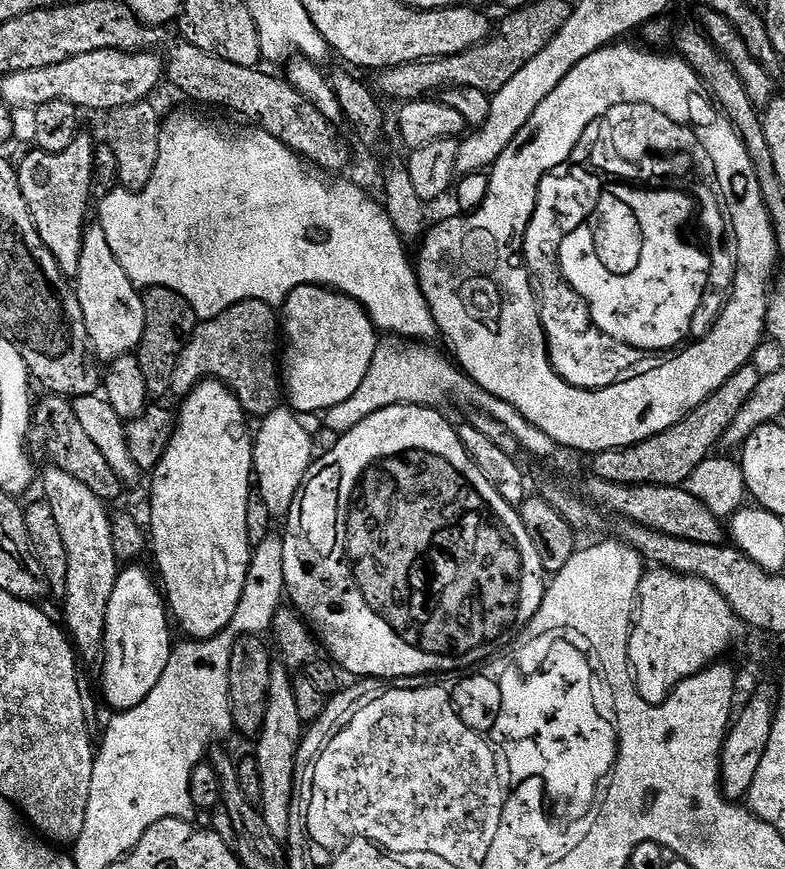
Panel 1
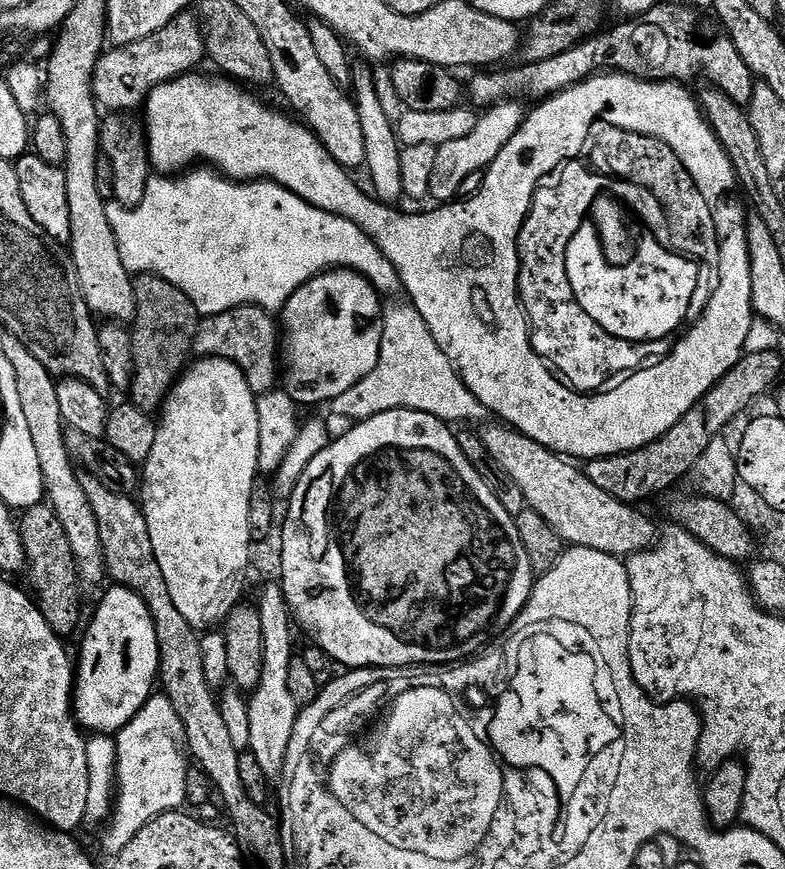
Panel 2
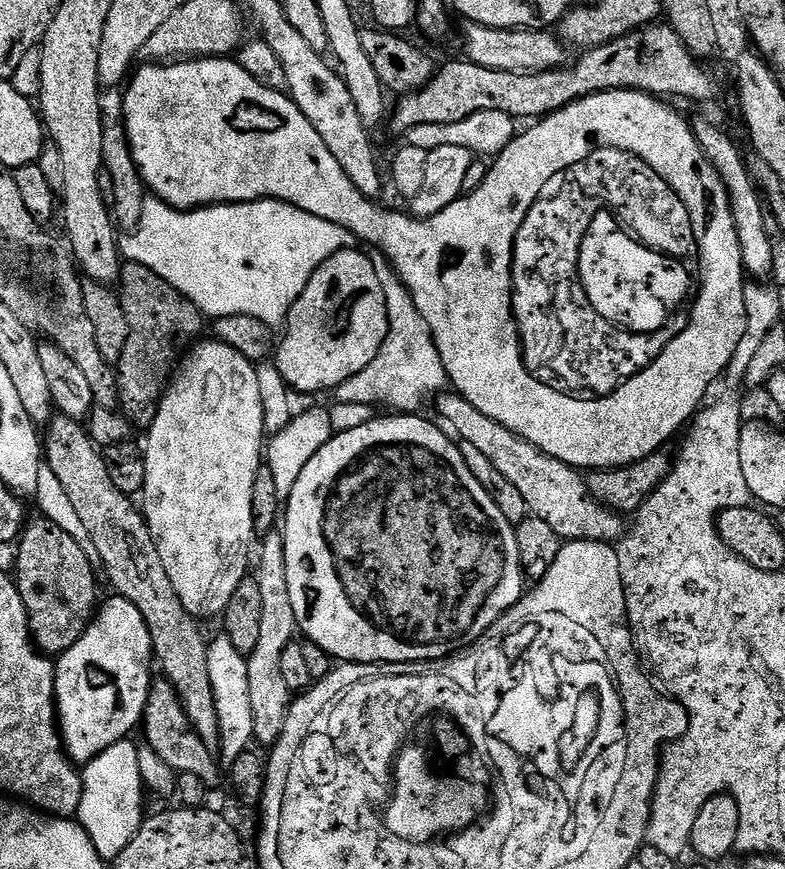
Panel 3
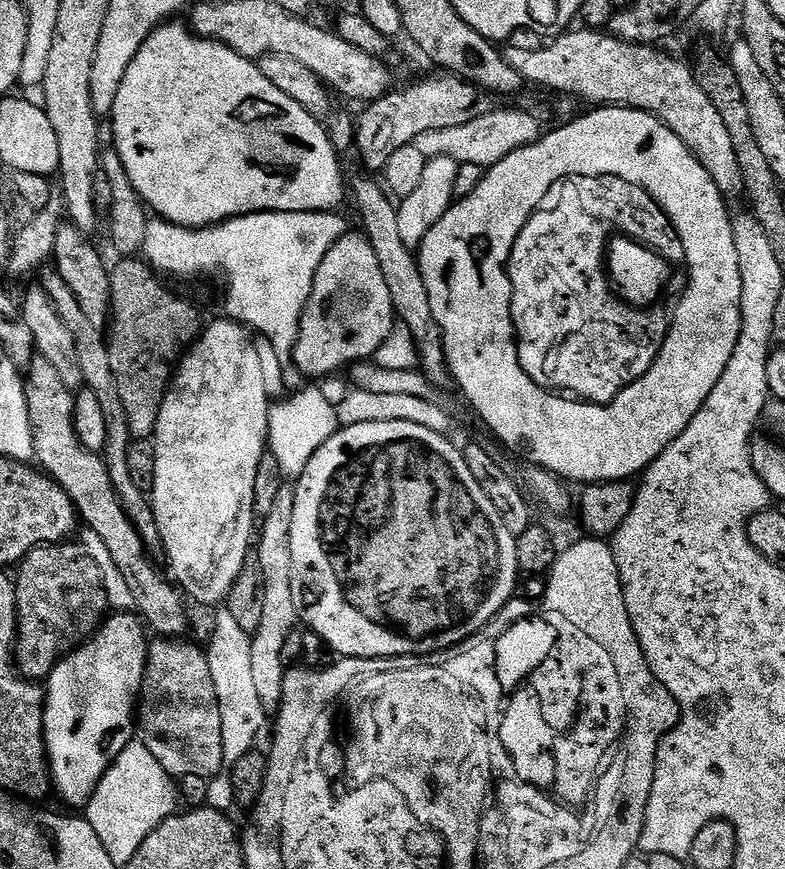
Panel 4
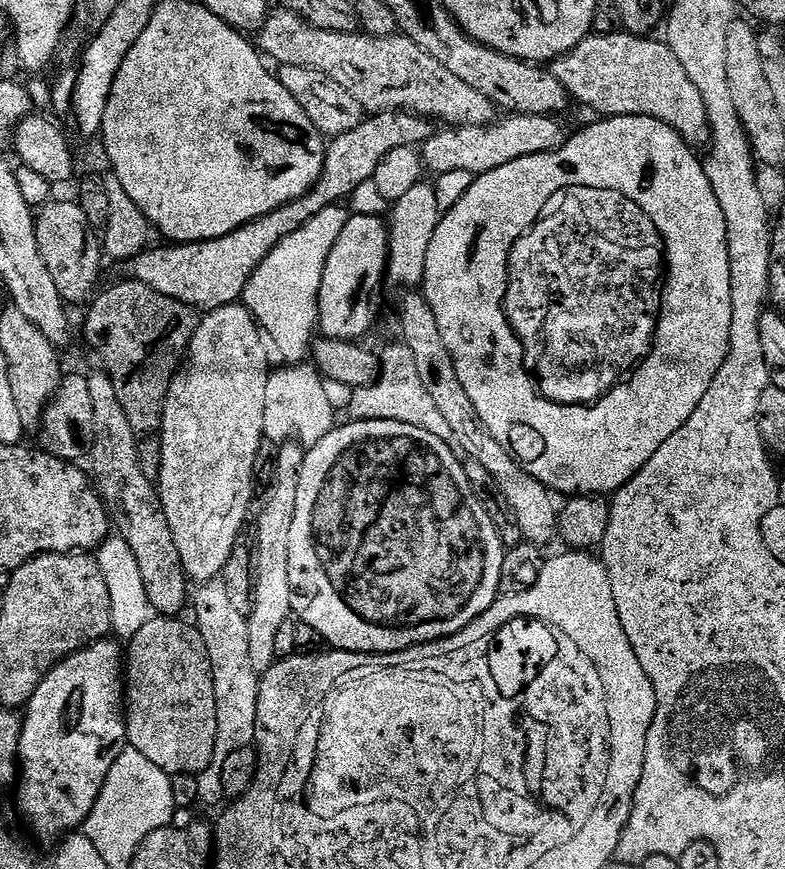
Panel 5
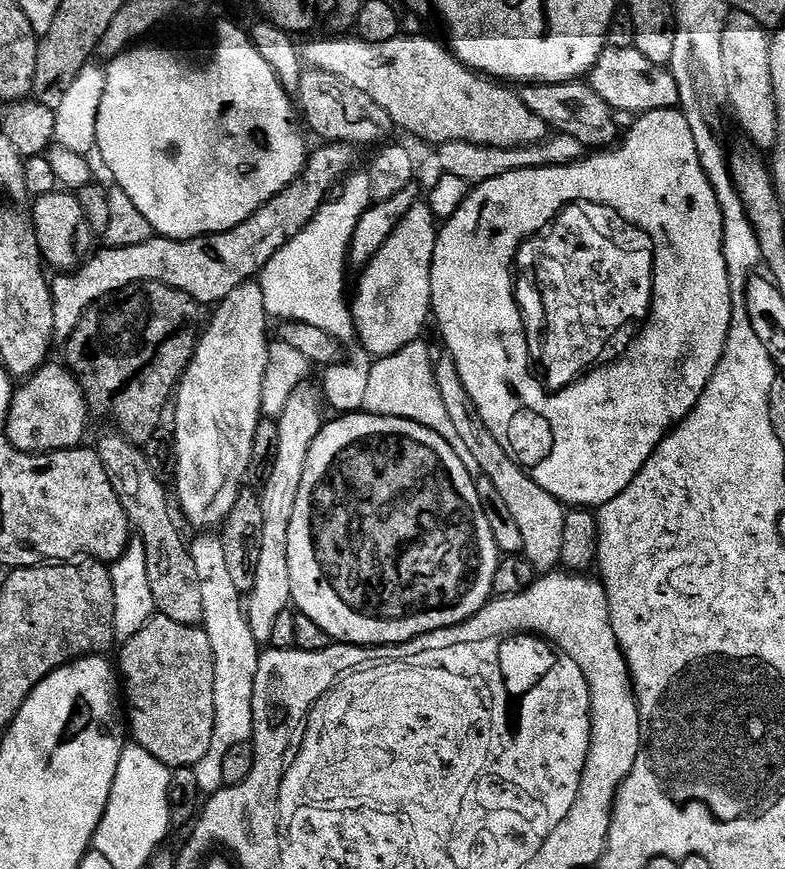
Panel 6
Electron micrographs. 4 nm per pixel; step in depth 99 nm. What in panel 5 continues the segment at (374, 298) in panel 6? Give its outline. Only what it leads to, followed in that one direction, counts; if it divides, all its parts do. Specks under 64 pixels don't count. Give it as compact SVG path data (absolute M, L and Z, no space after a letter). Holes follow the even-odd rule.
M421 182L398 198L392 205L392 220L388 234L388 267L386 276L396 284L405 284L408 290L423 285L426 270L426 250L430 250L430 241L434 230L438 230L442 213L438 208L437 195L431 183Z

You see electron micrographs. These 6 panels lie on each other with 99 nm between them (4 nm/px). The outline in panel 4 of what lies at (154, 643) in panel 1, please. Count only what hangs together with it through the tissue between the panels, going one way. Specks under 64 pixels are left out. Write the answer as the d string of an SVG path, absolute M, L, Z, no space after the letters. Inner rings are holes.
M112 615L101 623L91 639L81 643L75 650L69 651L46 677L46 695L42 700L44 751L48 761L51 787L68 804L87 805L96 783L104 777L105 770L112 763L114 753L124 747L126 743L124 731L128 727L131 729L134 724L134 705L141 692L147 655L145 629L135 615Z

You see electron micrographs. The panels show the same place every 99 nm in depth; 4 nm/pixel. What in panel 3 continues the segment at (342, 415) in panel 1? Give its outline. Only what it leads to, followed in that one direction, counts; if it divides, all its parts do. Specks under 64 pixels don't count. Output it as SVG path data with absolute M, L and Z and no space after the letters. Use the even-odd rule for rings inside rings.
M373 251L371 257L378 282L382 282L382 294L386 294L386 342L382 342L382 350L374 354L374 362L370 362L362 374L354 374L354 378L334 389L334 400L338 404L381 404L384 410L412 414L420 410L424 400L431 401L449 387L448 375L442 366L442 358L438 354L430 326L426 318L418 314L418 306L414 306L410 290L400 281L400 275L393 270L386 257L377 251Z

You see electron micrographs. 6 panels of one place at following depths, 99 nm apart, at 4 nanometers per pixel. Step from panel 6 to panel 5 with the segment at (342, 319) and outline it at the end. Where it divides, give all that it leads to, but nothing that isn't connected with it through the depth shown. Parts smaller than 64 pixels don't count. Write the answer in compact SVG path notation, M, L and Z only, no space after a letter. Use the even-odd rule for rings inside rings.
M344 206L324 208L322 214L310 218L303 228L282 238L258 270L254 270L246 286L242 303L262 329L262 346L272 350L276 344L285 365L301 363L306 349L313 343L320 319L319 294L326 260L330 258L330 250L334 250L334 242L338 242L338 234L342 234L342 226L346 226L349 215L349 209Z

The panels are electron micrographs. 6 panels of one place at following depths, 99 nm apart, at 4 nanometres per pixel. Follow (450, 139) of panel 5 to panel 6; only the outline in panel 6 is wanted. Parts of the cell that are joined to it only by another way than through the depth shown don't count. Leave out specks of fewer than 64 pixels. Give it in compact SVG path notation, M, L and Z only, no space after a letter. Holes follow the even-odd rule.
M553 135L540 144L531 144L525 148L487 148L486 146L474 146L466 142L446 142L435 149L436 160L440 163L439 171L446 175L462 178L470 186L485 184L502 174L510 174L514 170L530 170L542 166L562 166L573 164L581 159L586 150L578 142L578 138Z

